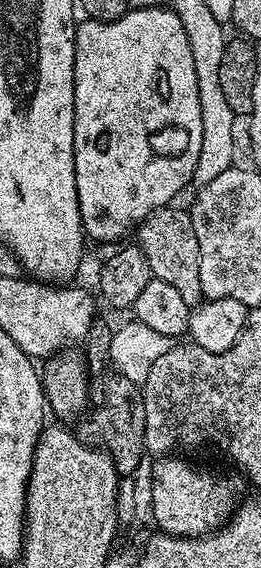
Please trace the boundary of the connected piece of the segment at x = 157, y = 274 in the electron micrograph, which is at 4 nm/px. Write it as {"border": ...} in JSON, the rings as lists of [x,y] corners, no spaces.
{"border":[[[168,204],[154,210],[137,227],[137,245],[150,266],[151,275],[165,284],[170,284],[192,308],[204,299],[200,282],[200,249],[197,232],[193,232],[193,220],[186,209],[178,210],[178,205]]]}

